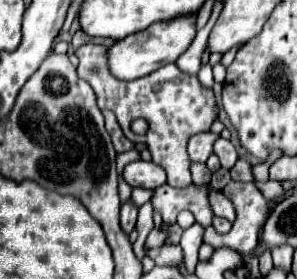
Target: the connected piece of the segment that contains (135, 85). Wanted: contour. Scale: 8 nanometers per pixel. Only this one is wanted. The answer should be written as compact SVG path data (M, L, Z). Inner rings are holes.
M93 43L83 45L75 51L75 55L79 57L77 75L93 87L97 95L97 105L117 115L117 121L123 127L127 139L131 139L133 143L147 143L155 163L167 171L167 183L171 187L193 185L189 173L187 139L195 133L209 131L209 127L213 125L217 117L213 91L203 89L195 75L185 75L175 65L165 65L135 81L119 81L109 73L103 53L105 47ZM137 117L143 117L149 123L149 131L145 135L137 135L131 131L131 121Z

